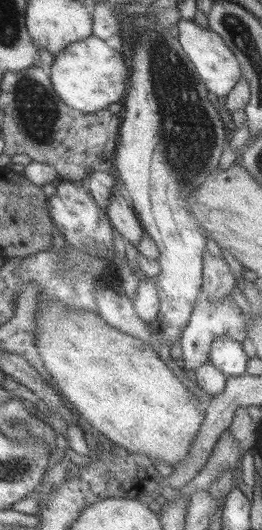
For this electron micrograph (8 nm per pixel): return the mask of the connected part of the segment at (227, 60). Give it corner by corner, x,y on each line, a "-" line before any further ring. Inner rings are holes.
183,18
177,24
180,31
178,41
181,48
184,48
185,53
195,65
199,77
203,80
208,91
215,93
217,96
226,96
236,86
236,83
242,79
241,68
235,55
229,50
223,38
209,27
203,29
194,20

